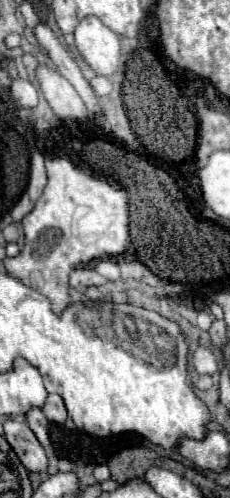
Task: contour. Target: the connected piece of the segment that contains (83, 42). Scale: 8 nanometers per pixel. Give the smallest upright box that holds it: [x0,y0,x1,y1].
[76,17,120,77]

